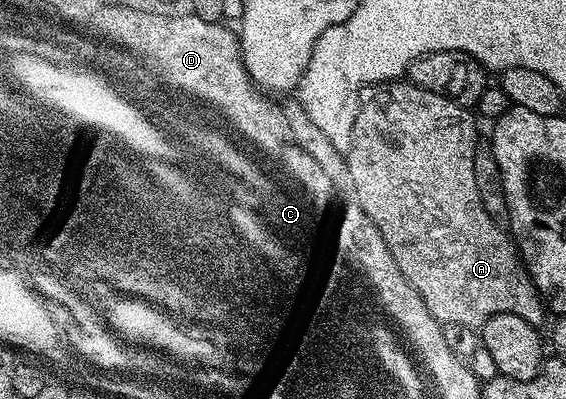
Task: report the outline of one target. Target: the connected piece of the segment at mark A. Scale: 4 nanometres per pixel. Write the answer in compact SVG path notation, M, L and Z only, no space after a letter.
M408 81L373 83L370 87L362 87L357 92L355 110L351 115L353 128L351 129L351 145L347 152L351 190L357 195L358 203L365 211L365 216L372 221L375 230L383 237L383 241L387 241L387 249L391 249L391 257L395 257L403 277L407 277L407 281L419 293L419 297L423 297L427 309L431 309L433 316L442 325L454 323L457 327L477 329L499 313L515 313L515 317L523 317L523 321L541 325L545 315L547 316L547 308L537 287L531 281L529 270L521 261L517 245L513 242L510 232L498 220L489 216L479 197L479 185L475 185L475 149L479 136L477 136L477 127L469 115L472 115L470 108L461 106L455 100L447 98L446 95L440 95L431 89L423 89Z

